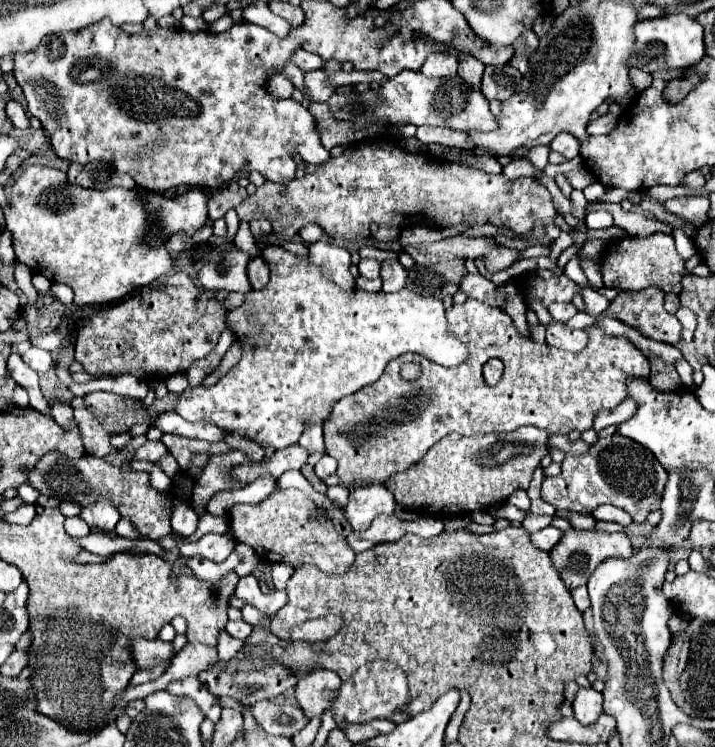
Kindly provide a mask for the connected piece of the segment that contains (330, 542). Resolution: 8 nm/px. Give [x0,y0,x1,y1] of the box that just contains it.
[230,489,354,574]

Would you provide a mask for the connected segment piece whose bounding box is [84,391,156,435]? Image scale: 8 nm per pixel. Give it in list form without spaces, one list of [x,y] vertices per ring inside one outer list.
[[[96,391],[84,397],[84,403],[92,415],[98,417],[98,421],[104,425],[104,429],[110,435],[116,433],[128,433],[138,423],[152,425],[156,417],[146,415],[146,407],[142,401],[134,401],[130,397]]]

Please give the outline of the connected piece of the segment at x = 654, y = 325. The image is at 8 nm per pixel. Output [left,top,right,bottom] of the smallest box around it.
[602,287,682,343]

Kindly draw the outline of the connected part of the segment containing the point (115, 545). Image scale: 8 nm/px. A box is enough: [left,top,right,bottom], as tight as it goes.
[76,532,134,556]

